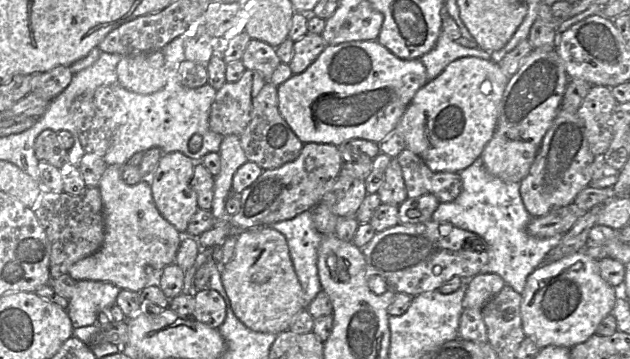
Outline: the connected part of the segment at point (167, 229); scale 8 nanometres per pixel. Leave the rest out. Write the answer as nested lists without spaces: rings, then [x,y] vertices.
[[[108,165],[97,187],[102,201],[103,244],[94,254],[72,264],[68,269],[69,275],[74,281],[109,282],[121,290],[134,292],[141,291],[151,280],[159,286],[159,273],[165,266],[174,263],[182,234],[160,214],[155,206],[150,184],[144,178],[135,184],[125,183],[121,178],[120,166]]]

